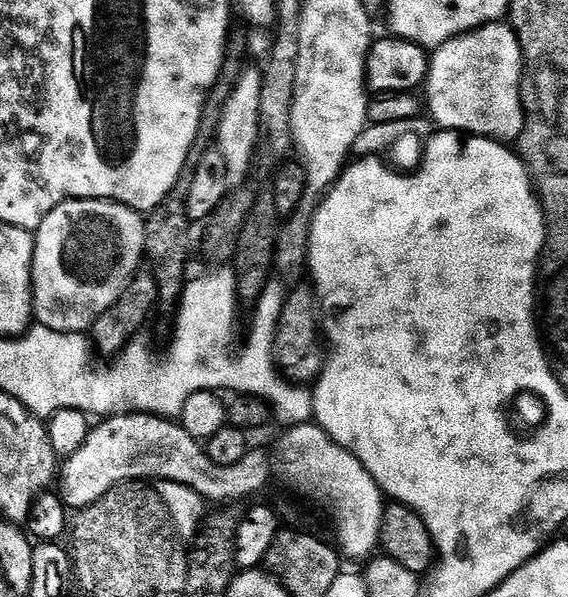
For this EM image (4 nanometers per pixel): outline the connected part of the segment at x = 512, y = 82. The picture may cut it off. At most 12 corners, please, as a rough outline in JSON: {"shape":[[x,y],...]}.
{"shape":[[504,21],[432,51],[441,130],[516,143],[521,45]]}

